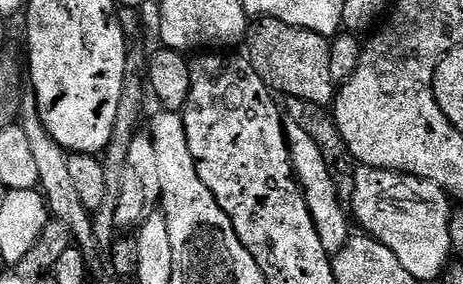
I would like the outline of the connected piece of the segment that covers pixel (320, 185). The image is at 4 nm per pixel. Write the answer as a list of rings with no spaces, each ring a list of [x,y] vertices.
[[[288,121],[285,126],[287,133],[287,147],[291,153],[291,167],[295,169],[295,180],[303,192],[303,199],[309,208],[313,218],[313,224],[317,228],[317,236],[321,236],[321,248],[329,255],[343,248],[348,238],[352,237],[353,230],[347,227],[349,214],[345,209],[345,202],[339,199],[339,190],[335,187],[335,178],[327,167],[327,158],[323,155],[321,147],[315,143],[316,135],[312,132],[304,132],[297,128],[297,124]]]

